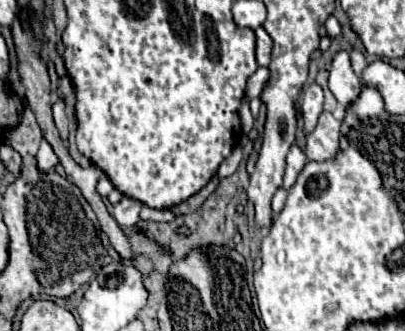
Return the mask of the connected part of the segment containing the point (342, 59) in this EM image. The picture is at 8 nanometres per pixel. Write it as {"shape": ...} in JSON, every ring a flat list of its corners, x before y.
{"shape":[[339,51,331,63,331,75,329,75,331,93,343,107,349,107,359,97,361,87,363,87,363,83,351,69,349,53]]}

